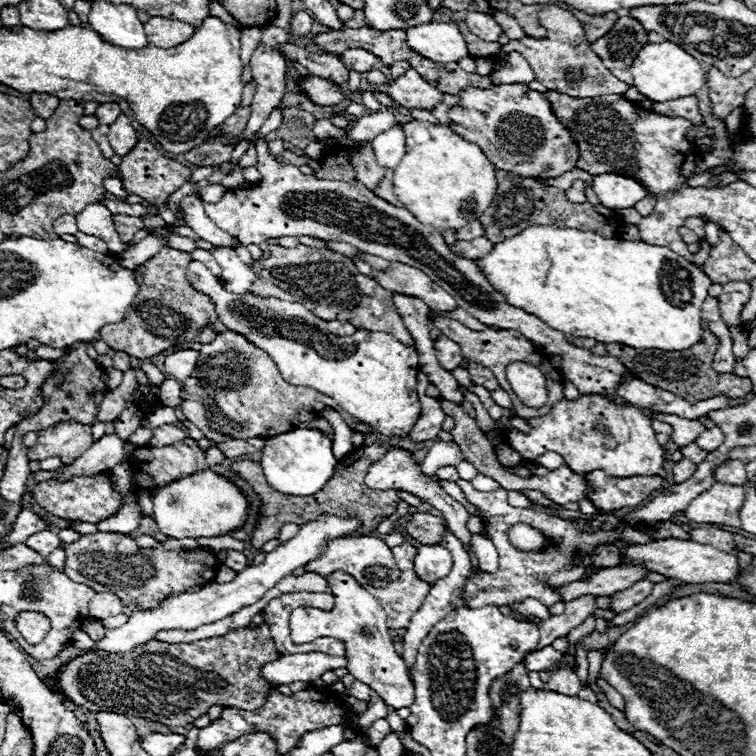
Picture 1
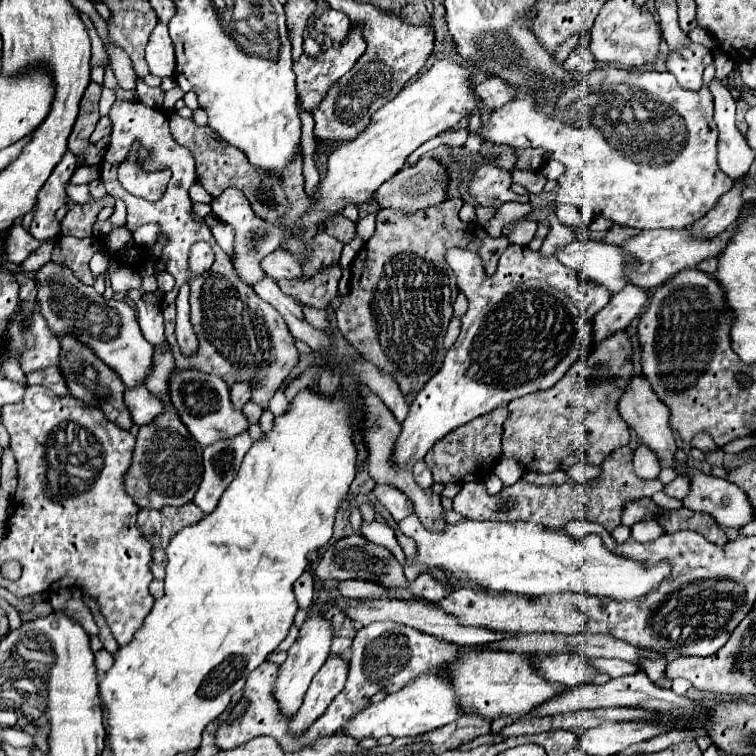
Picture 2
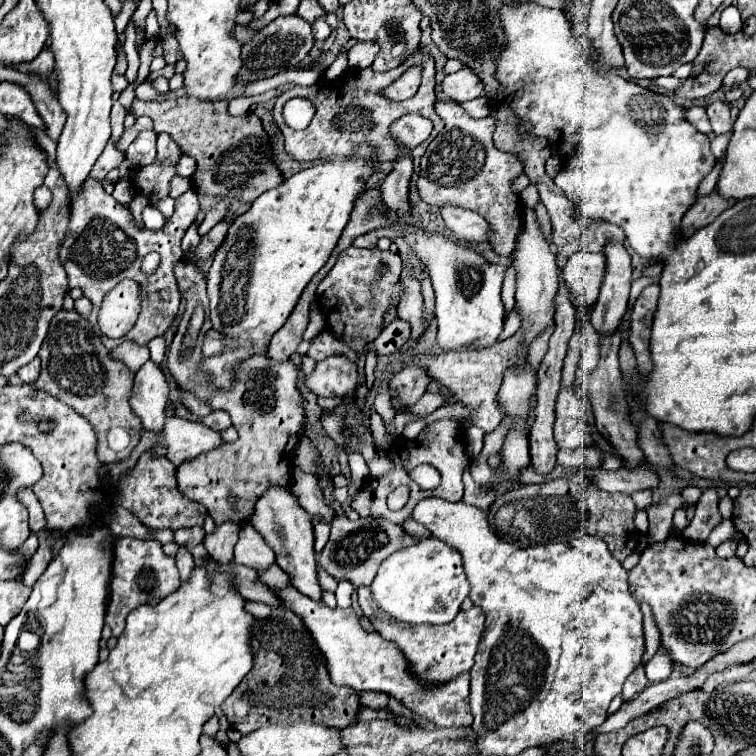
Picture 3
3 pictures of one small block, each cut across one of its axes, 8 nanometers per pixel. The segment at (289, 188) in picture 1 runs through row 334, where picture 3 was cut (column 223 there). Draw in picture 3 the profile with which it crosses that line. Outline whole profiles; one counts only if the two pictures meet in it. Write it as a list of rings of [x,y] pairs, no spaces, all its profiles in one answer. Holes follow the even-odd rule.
[[[226,522],[222,526],[216,526],[216,532],[208,534],[204,540],[208,554],[220,564],[232,562],[234,560],[232,552],[234,552],[234,544],[238,540],[238,532],[240,532],[240,528],[234,522]]]

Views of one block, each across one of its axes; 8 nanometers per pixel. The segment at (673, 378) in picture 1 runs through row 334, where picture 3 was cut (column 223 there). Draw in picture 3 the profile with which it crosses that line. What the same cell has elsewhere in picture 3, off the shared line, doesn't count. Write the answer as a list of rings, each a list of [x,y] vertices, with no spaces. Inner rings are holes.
[[[272,608],[272,614],[252,624],[252,672],[238,684],[232,696],[222,704],[222,714],[240,734],[250,734],[270,724],[312,722],[330,728],[346,728],[356,720],[358,696],[348,686],[336,686],[328,678],[322,654],[310,640],[302,620],[288,610]]]

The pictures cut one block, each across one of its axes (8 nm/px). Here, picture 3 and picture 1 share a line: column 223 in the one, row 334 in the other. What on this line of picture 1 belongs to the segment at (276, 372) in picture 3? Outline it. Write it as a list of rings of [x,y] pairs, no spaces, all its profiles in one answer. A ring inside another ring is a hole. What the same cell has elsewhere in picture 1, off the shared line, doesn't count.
[[[274,244],[270,246],[270,256],[254,260],[252,268],[256,280],[252,282],[248,292],[256,296],[276,296],[278,300],[300,302],[322,320],[348,320],[356,328],[388,332],[404,344],[414,344],[410,332],[406,330],[402,318],[394,308],[392,296],[388,296],[388,292],[382,286],[378,286],[374,278],[358,274],[354,270],[352,260],[348,260],[348,256],[344,254],[304,244],[296,248],[284,248]],[[436,318],[436,320],[434,320],[434,326],[436,326],[444,336],[448,336],[448,338],[452,338],[452,340],[456,340],[456,342],[460,344],[462,356],[464,356],[468,362],[478,362],[478,364],[484,364],[486,368],[490,368],[490,372],[496,376],[500,388],[510,394],[512,406],[514,406],[514,410],[516,410],[518,416],[522,416],[522,418],[544,416],[544,414],[550,412],[552,404],[564,400],[564,394],[562,394],[564,378],[562,378],[562,374],[560,374],[560,372],[550,364],[550,360],[548,360],[542,352],[538,352],[538,348],[536,348],[524,334],[520,334],[518,330],[492,330],[492,328],[486,328],[486,330],[476,332],[476,330],[466,328],[462,322],[450,320],[450,318]],[[512,360],[532,364],[532,366],[540,368],[540,372],[544,372],[544,376],[546,376],[546,380],[548,380],[548,404],[546,404],[546,406],[542,406],[542,408],[528,408],[528,406],[524,406],[524,404],[516,398],[516,394],[512,392],[512,388],[510,388],[510,384],[508,384],[508,380],[506,380],[506,366],[508,366]]]

